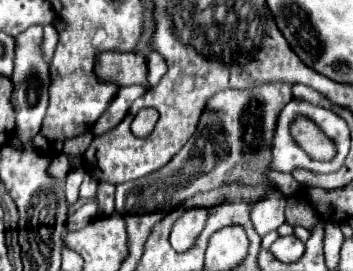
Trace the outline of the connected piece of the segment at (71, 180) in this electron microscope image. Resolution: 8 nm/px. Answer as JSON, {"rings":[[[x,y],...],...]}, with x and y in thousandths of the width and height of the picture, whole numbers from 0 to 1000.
{"rings":[[[215,620],[215,627],[198,627],[193,649],[187,649],[187,731],[193,731],[193,753],[210,753],[221,738],[221,694],[238,664],[238,620]]]}

